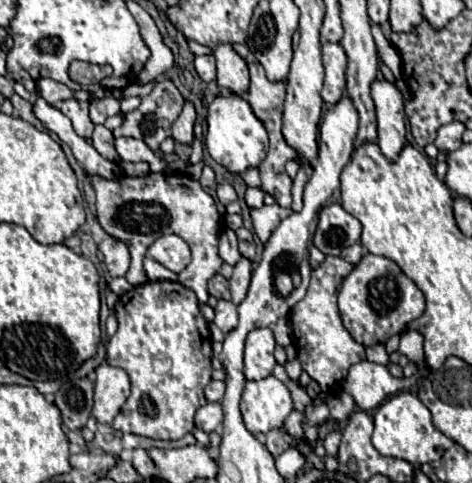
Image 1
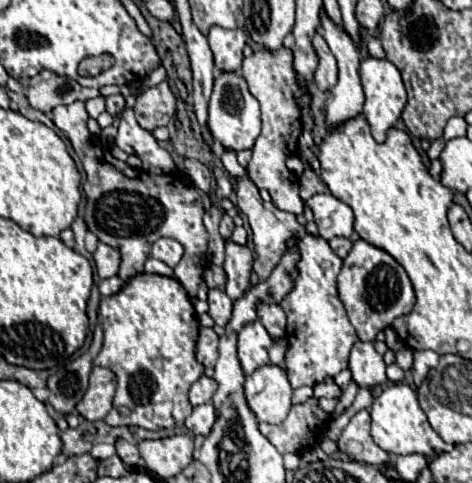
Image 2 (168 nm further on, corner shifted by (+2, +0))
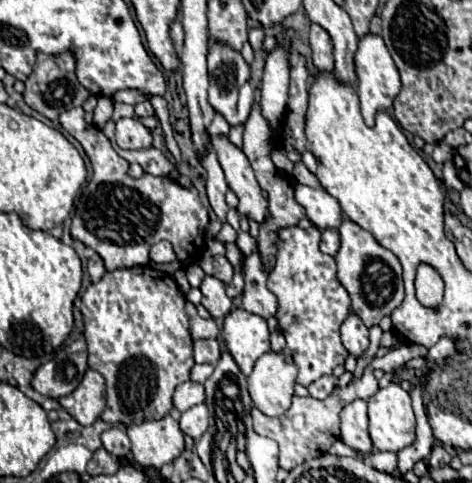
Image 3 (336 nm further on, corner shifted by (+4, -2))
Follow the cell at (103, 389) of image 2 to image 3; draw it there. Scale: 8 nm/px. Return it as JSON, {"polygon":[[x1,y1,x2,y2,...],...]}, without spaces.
{"polygon":[[88,369,76,391,72,395,66,395,60,399,60,405,80,423,80,425,92,425,100,413,106,407,106,383,104,377]]}

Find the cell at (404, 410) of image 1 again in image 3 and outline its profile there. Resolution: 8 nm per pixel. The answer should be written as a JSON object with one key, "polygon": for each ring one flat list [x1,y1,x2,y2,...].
{"polygon":[[390,383,384,389,378,389,376,395,368,399,368,417,370,417,370,437,378,451,398,453,404,447,410,447,416,441,416,419,410,405,410,395,398,383]]}

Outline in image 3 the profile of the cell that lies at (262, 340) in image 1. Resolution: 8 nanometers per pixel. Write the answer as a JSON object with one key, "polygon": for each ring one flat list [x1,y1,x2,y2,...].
{"polygon":[[232,309,228,313,224,321,224,341,244,375,250,375,256,359,270,351,266,321,244,309]]}

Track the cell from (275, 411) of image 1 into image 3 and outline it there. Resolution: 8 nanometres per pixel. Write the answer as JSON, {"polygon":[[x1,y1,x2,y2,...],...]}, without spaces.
{"polygon":[[264,353,248,377,248,391,256,409,280,417,290,409,296,385,296,365,282,353]]}

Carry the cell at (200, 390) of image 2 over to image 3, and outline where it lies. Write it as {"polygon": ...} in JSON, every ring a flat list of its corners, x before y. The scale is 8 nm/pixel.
{"polygon":[[186,381,182,385,176,387,174,391,174,407,178,411,188,411,194,405,204,403,204,385,194,383,194,381]]}

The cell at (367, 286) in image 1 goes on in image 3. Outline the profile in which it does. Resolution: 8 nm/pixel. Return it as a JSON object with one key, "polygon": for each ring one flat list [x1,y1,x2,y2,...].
{"polygon":[[344,217,338,231,342,239,340,251,336,253,338,281,352,299,352,311,364,321,366,327,374,327,382,321,382,317,388,317,404,301,400,261,392,251,384,249,368,231,352,223,348,217]]}

